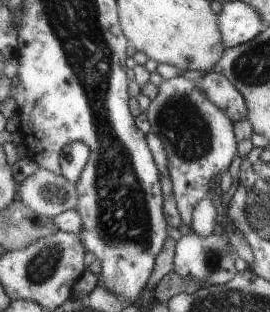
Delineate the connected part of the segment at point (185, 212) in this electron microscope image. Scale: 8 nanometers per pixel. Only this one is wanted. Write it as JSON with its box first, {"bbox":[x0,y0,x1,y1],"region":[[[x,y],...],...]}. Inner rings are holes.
{"bbox":[145,75,237,230],"region":[[[182,75],[163,80],[157,87],[156,97],[150,100],[145,111],[149,131],[161,138],[165,146],[173,198],[181,223],[188,230],[193,221],[191,217],[195,205],[208,196],[206,191],[212,187],[210,179],[224,173],[236,155],[237,139],[234,139],[230,119],[198,87],[198,80],[189,81]]]}

